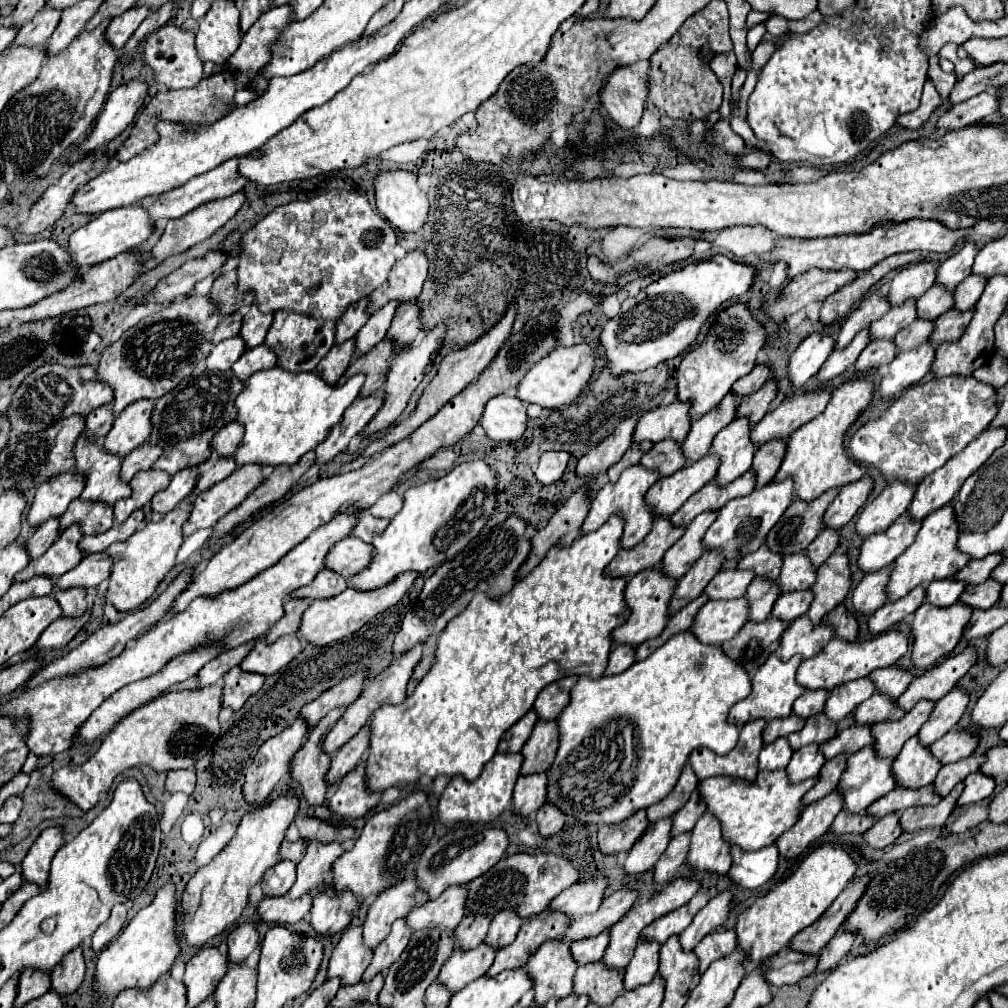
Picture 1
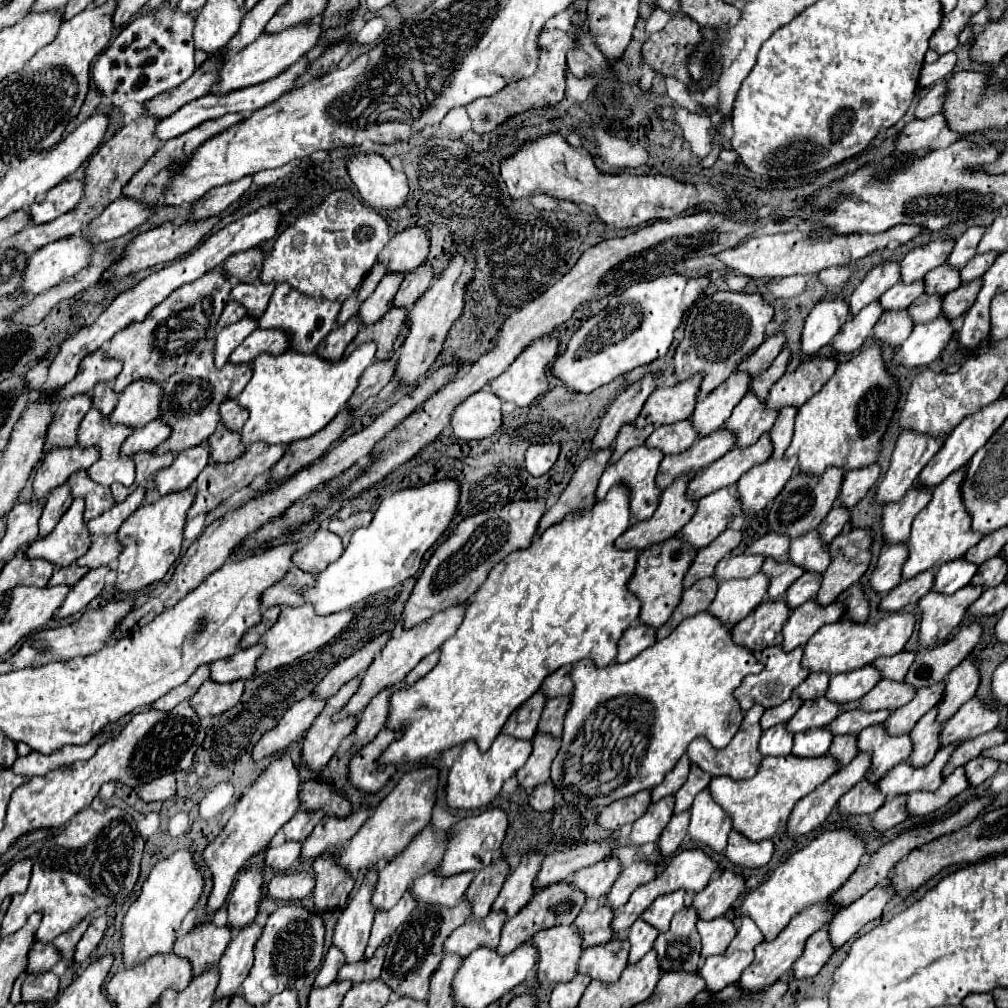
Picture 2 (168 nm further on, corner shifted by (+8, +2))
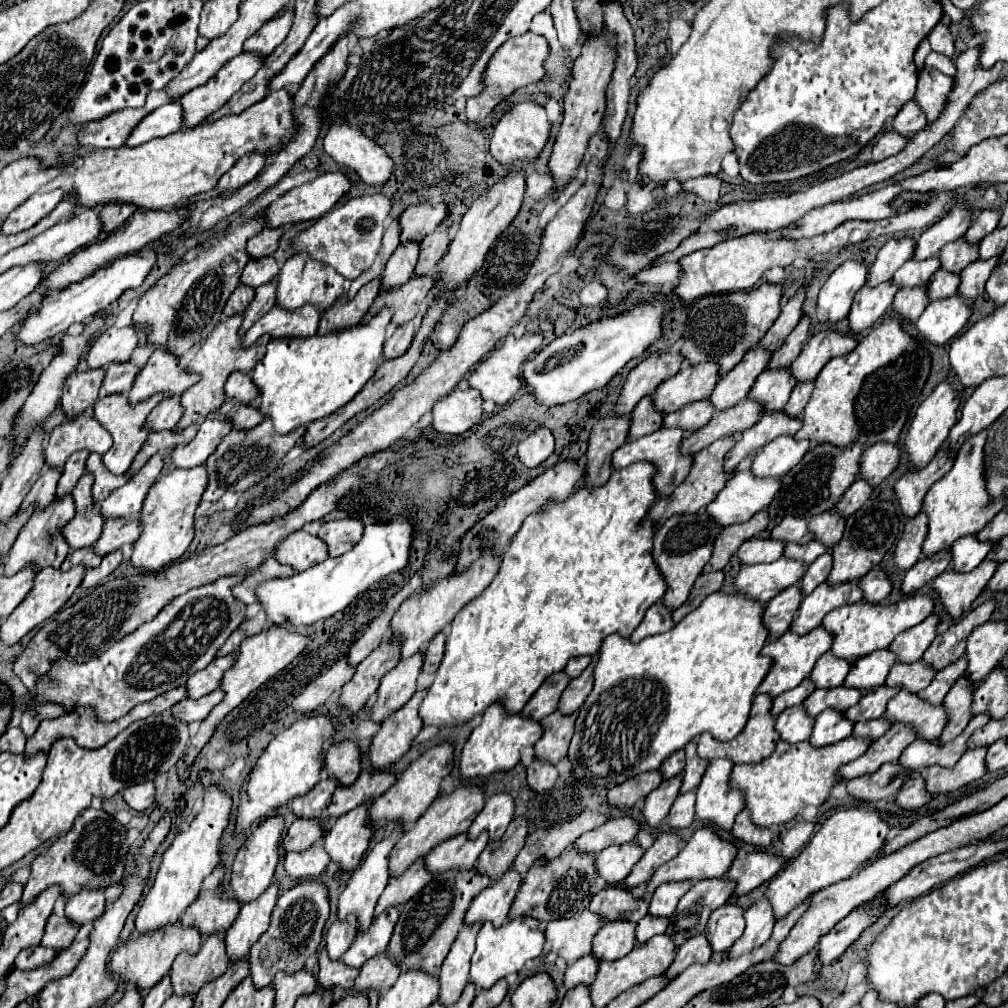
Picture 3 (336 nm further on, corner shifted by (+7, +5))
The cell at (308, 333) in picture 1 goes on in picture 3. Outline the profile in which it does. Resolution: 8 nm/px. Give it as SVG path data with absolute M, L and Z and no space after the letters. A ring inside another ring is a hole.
M294 254L292 258L288 258L278 274L276 306L284 310L296 310L306 304L312 304L324 314L342 296L344 296L344 278L340 278L336 270L328 270L328 266L316 266L310 258L304 258L304 254Z

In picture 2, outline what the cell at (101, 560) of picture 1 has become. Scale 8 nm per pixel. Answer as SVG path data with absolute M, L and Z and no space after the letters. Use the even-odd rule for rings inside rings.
M95 537L89 551L83 557L79 557L75 563L95 569L113 563L117 557L119 557L119 543L115 541L115 537Z

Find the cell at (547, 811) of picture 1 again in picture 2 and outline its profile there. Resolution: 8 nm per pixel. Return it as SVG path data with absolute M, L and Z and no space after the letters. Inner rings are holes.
M543 783L529 793L529 803L535 811L549 811L553 807L553 795L555 795L555 785Z

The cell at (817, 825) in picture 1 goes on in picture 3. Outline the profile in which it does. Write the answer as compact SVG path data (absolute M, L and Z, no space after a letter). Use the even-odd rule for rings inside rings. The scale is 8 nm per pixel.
M892 726L892 730L888 730L882 738L878 738L876 742L870 744L870 748L856 760L842 764L838 768L838 780L840 782L848 782L856 776L864 776L864 774L872 774L878 770L880 764L898 760L898 756L902 754L902 750L912 744L912 730L904 730L904 726Z

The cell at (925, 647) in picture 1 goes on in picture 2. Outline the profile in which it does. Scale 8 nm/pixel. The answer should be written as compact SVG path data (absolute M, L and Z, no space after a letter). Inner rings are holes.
M967 585L953 595L943 595L939 591L929 591L921 601L921 629L919 639L925 647L935 647L949 637L949 633L963 621L967 605L979 599L983 585Z

